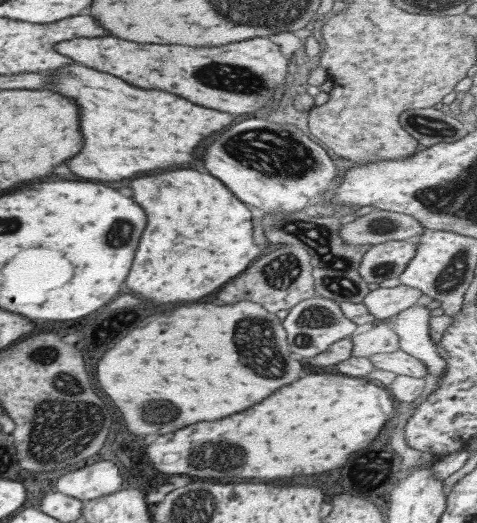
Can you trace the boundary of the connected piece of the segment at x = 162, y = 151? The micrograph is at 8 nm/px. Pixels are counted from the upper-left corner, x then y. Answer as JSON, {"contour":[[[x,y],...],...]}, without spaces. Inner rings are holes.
{"contour":[[[70,65],[70,67],[58,69],[56,73],[58,73],[58,85],[50,89],[66,97],[74,97],[80,105],[80,129],[86,141],[84,141],[84,149],[76,157],[72,157],[66,165],[74,175],[80,175],[84,179],[122,181],[122,179],[138,177],[156,169],[188,165],[194,161],[196,149],[210,137],[210,133],[214,135],[222,131],[226,125],[234,123],[234,117],[228,113],[194,105],[166,91],[144,91],[140,87],[132,87],[124,83],[122,79],[116,79],[112,75],[106,75],[88,67]]]}

